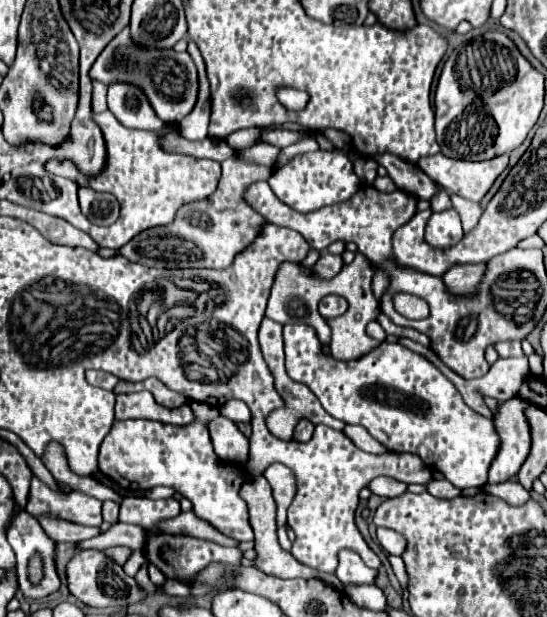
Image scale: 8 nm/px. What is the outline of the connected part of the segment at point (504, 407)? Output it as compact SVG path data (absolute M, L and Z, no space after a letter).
M519 396L503 402L494 414L494 424L499 437L503 438L503 446L499 450L499 458L491 464L487 484L497 484L503 480L511 480L521 464L527 460L531 446L531 428L525 411L529 403Z

